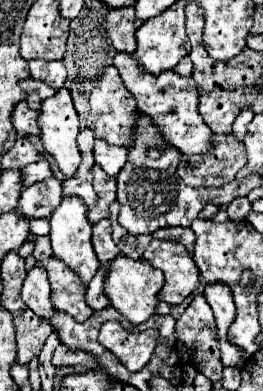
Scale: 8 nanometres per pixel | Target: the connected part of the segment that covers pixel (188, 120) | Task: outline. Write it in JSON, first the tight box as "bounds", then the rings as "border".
{"bounds":[115,53,213,155],"border":[[[127,53],[115,55],[115,67],[121,73],[121,79],[125,81],[125,87],[133,93],[137,101],[137,109],[141,113],[147,113],[153,117],[153,121],[161,127],[167,143],[175,145],[183,155],[205,155],[201,151],[207,149],[213,131],[209,125],[201,119],[197,111],[199,103],[199,87],[193,77],[181,77],[173,71],[163,71],[161,75],[151,75],[141,69],[141,65],[131,59]]]}

